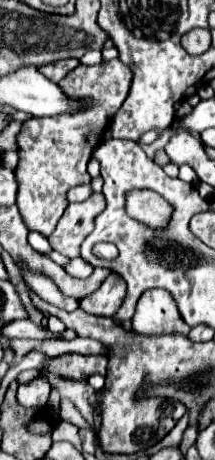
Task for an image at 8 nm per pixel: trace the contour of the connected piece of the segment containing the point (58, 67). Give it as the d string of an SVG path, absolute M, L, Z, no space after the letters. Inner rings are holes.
M69 58L69 60L59 60L59 62L53 62L53 64L45 64L41 68L41 74L45 74L49 80L53 82L59 82L67 76L69 70L77 68L79 66L79 60L77 58Z

